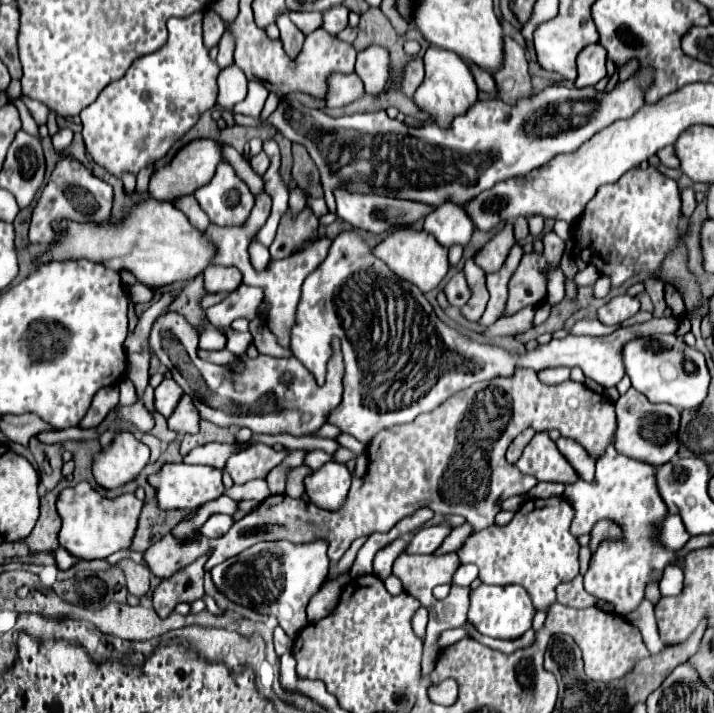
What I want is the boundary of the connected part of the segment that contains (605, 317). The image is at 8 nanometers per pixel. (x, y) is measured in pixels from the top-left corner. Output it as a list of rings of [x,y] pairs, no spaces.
[[[618,295],[598,309],[598,319],[604,325],[620,325],[624,319],[638,313],[640,301],[630,295]]]

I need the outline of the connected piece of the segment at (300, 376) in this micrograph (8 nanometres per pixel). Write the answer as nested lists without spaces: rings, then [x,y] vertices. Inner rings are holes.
[[[162,313],[150,333],[150,347],[154,349],[156,357],[160,359],[162,365],[166,365],[172,371],[172,379],[186,391],[192,399],[194,405],[200,413],[200,419],[206,419],[210,423],[222,425],[222,427],[248,427],[252,433],[268,433],[268,435],[278,435],[278,433],[288,433],[294,437],[304,437],[304,435],[314,435],[328,419],[330,411],[336,409],[342,401],[342,377],[344,377],[344,363],[340,355],[340,343],[338,339],[332,339],[332,359],[328,361],[328,373],[324,385],[318,385],[314,375],[296,359],[296,357],[268,357],[268,355],[258,355],[256,359],[250,359],[246,353],[236,355],[238,361],[242,361],[244,371],[232,371],[230,365],[214,365],[208,361],[198,359],[196,349],[198,349],[198,335],[196,331],[180,317],[178,313]],[[172,333],[186,349],[190,355],[190,361],[198,369],[198,373],[204,377],[204,383],[208,385],[210,391],[218,393],[224,401],[222,409],[214,409],[206,405],[202,399],[196,399],[192,387],[188,381],[180,375],[180,371],[172,365],[168,359],[166,351],[162,349],[162,335]]]

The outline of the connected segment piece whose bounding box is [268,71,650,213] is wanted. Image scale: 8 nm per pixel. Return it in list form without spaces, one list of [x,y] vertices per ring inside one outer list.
[[[642,71],[642,75],[636,75],[620,85],[616,85],[610,93],[598,93],[594,87],[562,87],[552,85],[546,87],[530,97],[522,97],[516,101],[516,105],[506,105],[500,99],[492,101],[476,101],[464,115],[458,115],[448,131],[440,129],[436,123],[412,129],[400,121],[394,121],[386,115],[386,111],[376,113],[356,113],[350,117],[330,117],[320,109],[308,109],[302,103],[298,103],[292,97],[284,97],[278,105],[278,109],[270,115],[270,123],[292,143],[300,143],[310,153],[312,161],[316,163],[324,193],[326,193],[326,205],[330,213],[334,213],[334,195],[332,189],[342,187],[352,193],[372,193],[372,195],[386,195],[396,199],[410,199],[420,201],[432,207],[442,205],[446,199],[456,201],[458,205],[468,205],[474,197],[478,197],[482,191],[492,189],[498,181],[514,179],[524,173],[530,173],[532,169],[538,169],[540,165],[548,163],[556,153],[572,153],[572,149],[578,149],[580,143],[588,141],[594,133],[604,129],[606,125],[614,123],[616,119],[628,119],[644,105],[642,99],[642,87],[650,85],[648,71]]]

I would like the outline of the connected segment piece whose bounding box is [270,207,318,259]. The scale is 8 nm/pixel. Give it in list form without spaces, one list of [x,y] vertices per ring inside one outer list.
[[[306,207],[296,219],[292,219],[288,211],[278,227],[274,243],[270,245],[270,255],[272,259],[284,259],[304,241],[316,239],[318,239],[318,219],[312,215],[312,211]]]

